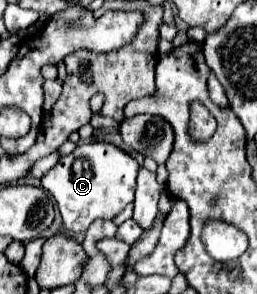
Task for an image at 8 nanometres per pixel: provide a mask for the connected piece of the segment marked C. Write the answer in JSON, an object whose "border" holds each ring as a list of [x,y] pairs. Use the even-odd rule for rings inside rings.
{"border":[[[82,142],[80,148],[60,158],[58,164],[44,174],[42,186],[58,202],[64,230],[80,234],[86,232],[96,218],[112,220],[134,200],[136,176],[138,162],[118,146],[106,142]]]}

